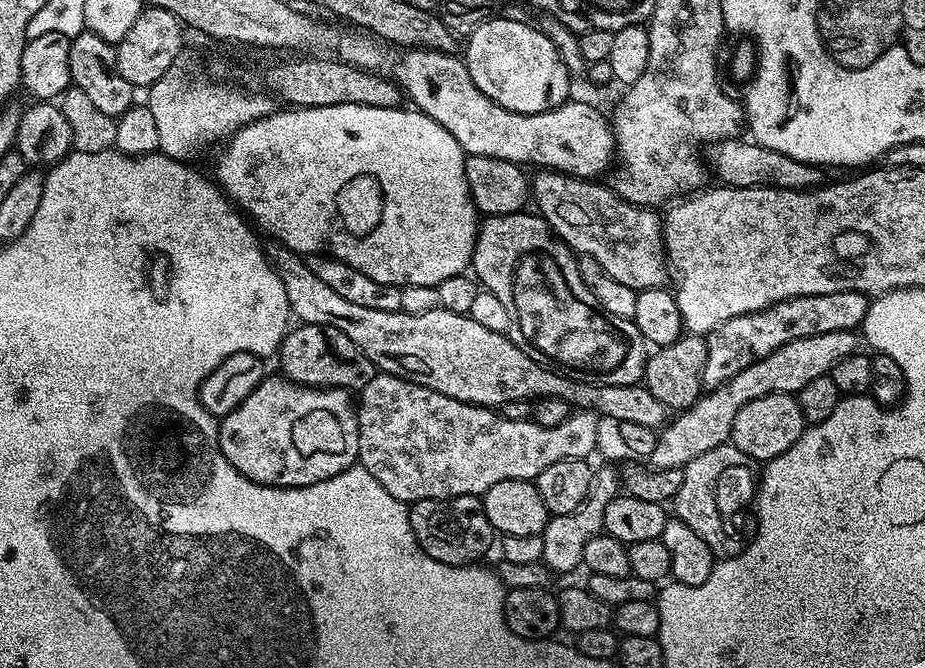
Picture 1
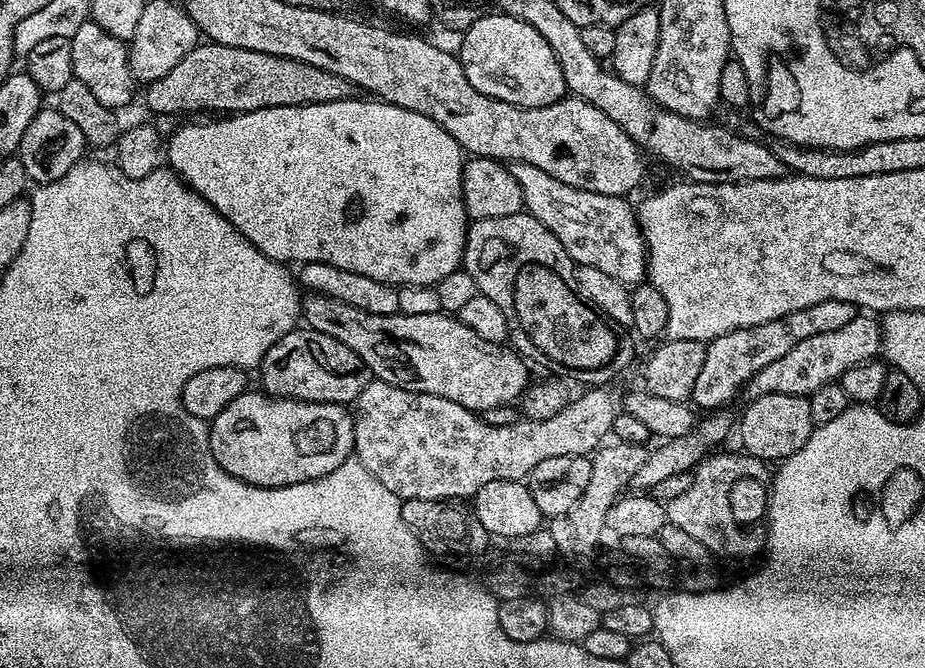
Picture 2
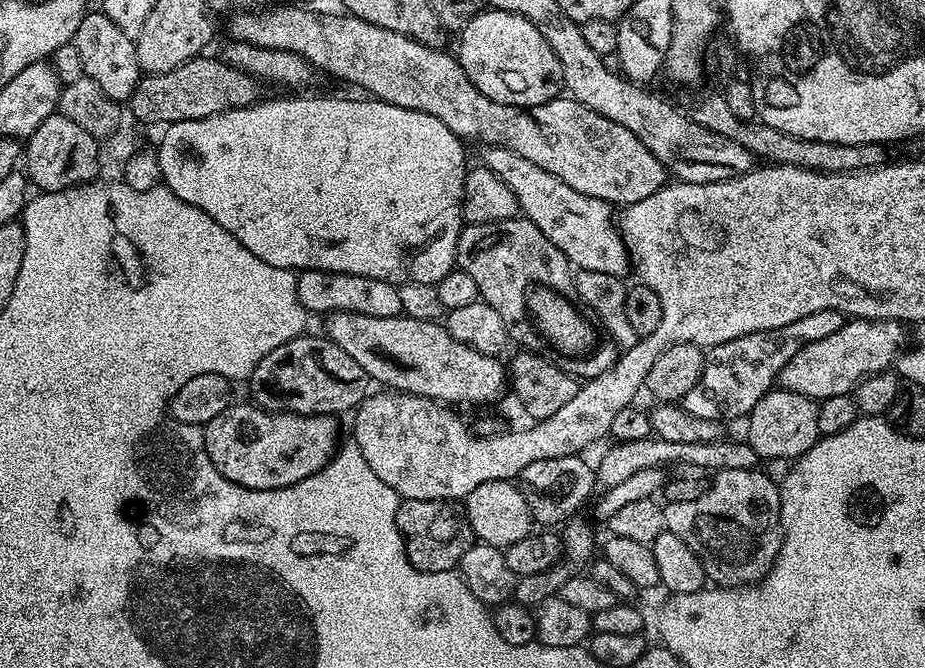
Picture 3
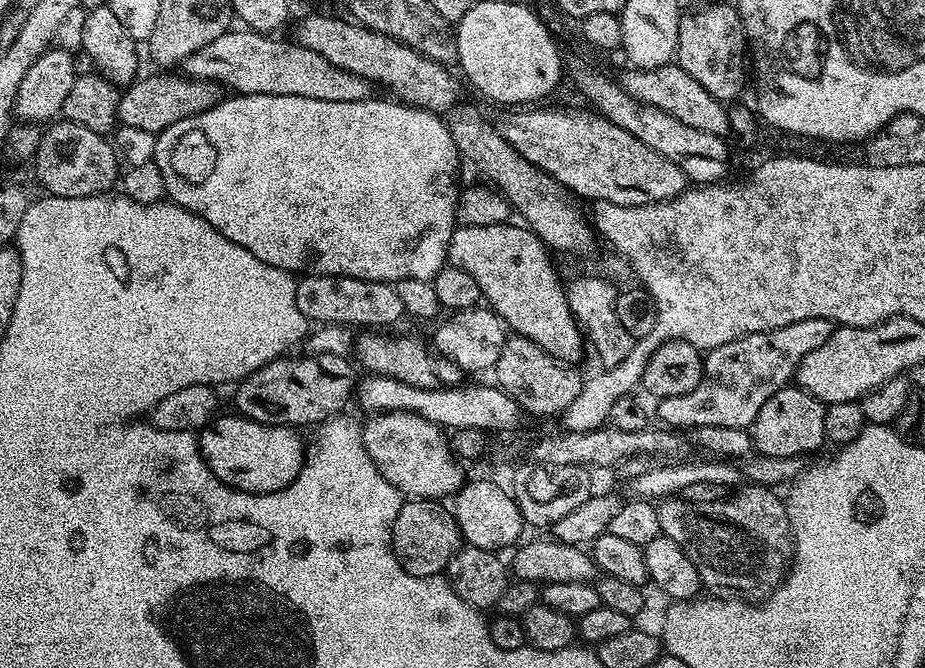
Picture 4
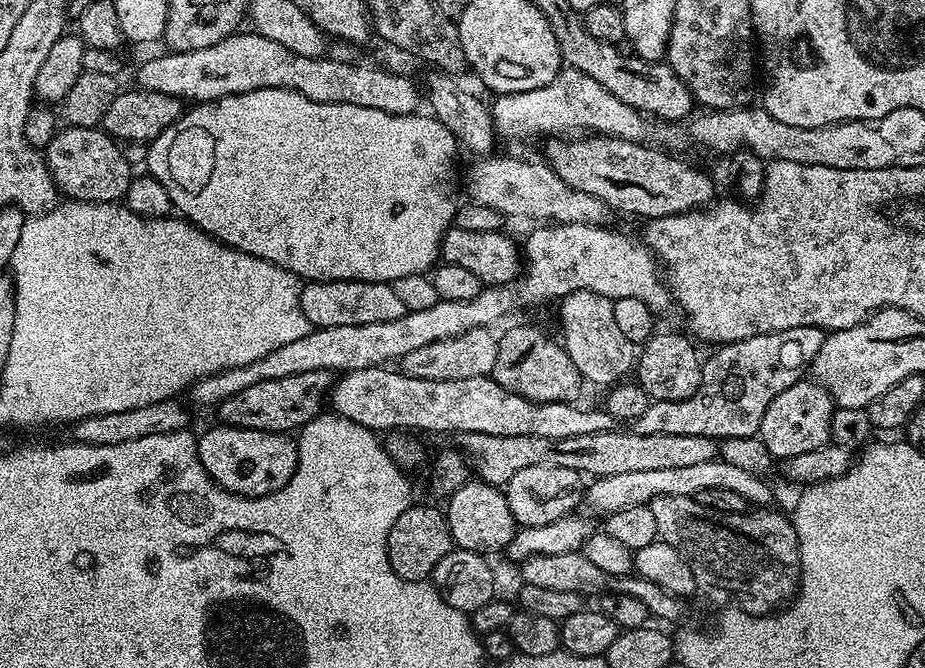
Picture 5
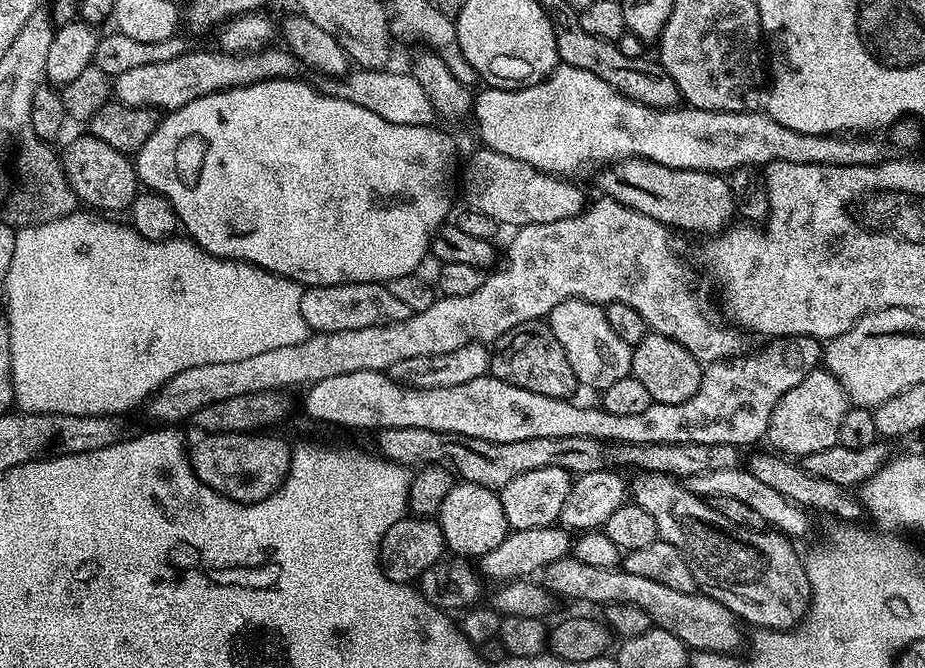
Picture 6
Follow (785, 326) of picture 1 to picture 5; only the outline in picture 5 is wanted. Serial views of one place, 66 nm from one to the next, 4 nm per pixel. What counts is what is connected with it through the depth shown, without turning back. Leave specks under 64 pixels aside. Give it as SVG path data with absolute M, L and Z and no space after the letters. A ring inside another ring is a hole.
M794 326L794 330L759 332L757 336L721 344L713 351L716 353L709 360L707 357L703 361L700 370L700 385L698 390L694 390L694 394L690 394L690 398L652 400L642 415L630 422L631 431L638 434L702 434L718 442L726 438L755 436L762 426L762 414L766 414L766 406L770 406L770 402L774 402L774 398L778 398L782 390L790 390L790 386L805 379L818 350L822 350L825 335L823 328Z

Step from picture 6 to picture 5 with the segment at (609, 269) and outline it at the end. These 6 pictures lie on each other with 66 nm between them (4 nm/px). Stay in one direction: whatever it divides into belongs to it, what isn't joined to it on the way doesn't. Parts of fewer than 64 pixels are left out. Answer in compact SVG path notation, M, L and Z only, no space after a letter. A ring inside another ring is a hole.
M545 223L536 226L532 233L522 240L522 275L515 281L514 287L488 286L470 302L450 302L440 300L426 310L405 312L402 318L394 318L394 322L374 322L366 326L330 326L329 328L312 328L306 338L298 338L298 342L290 342L286 346L278 346L278 350L270 350L266 358L252 362L241 368L222 370L218 374L210 374L196 381L190 389L192 400L196 404L215 406L226 398L238 394L238 390L246 390L246 386L254 386L256 382L273 380L274 378L290 378L290 374L304 374L306 370L326 370L333 374L343 374L354 370L366 370L373 366L384 366L389 362L399 361L401 356L410 354L410 350L422 350L422 346L430 346L432 342L454 338L471 328L488 328L496 324L512 308L512 296L520 304L542 304L546 300L559 301L574 290L590 290L594 294L602 294L611 300L618 298L642 298L646 306L657 314L663 314L668 307L673 307L672 293L662 275L661 265L653 256L643 239L627 236L616 228L608 228L604 224L553 224Z

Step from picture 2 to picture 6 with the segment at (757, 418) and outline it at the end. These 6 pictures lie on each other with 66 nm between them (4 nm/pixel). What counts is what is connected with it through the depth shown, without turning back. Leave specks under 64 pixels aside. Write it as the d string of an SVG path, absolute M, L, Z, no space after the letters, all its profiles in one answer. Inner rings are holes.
M816 368L810 374L806 374L806 378L802 378L802 382L794 386L794 390L786 390L778 406L774 406L774 414L770 414L767 443L772 443L771 447L777 453L789 458L803 458L828 447L834 447L838 445L838 426L842 426L842 418L846 418L849 407L848 391L842 386L842 382L838 382L838 378L834 378L834 374L830 374L827 368Z

